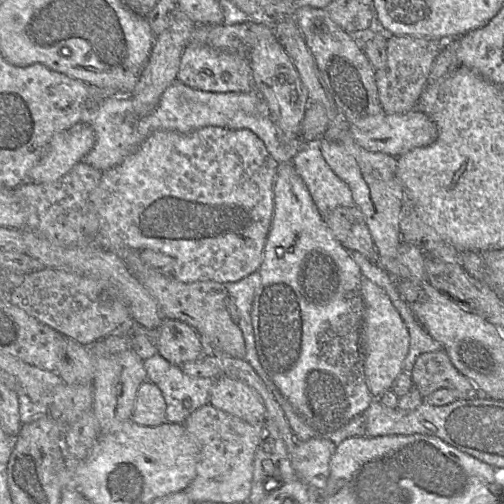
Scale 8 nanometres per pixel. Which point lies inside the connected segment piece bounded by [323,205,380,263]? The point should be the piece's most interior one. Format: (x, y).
(348, 225)

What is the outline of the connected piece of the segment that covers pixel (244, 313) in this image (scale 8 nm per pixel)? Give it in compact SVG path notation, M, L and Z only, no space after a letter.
M255 271L238 281L228 282L225 286L229 296L235 302L240 315L238 324L242 330L246 348L244 360L253 367L265 384L264 379L268 377L258 363L252 324L252 307L260 283L261 275L258 271Z

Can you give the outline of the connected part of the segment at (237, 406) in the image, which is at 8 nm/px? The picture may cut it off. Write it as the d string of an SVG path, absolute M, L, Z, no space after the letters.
M223 373L215 378L210 403L250 424L266 422L265 406L260 396L246 383Z

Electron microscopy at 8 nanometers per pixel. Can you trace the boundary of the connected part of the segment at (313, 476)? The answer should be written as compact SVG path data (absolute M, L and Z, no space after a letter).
M326 437L296 441L290 456L292 467L310 488L323 492L330 474L330 460L337 445Z

